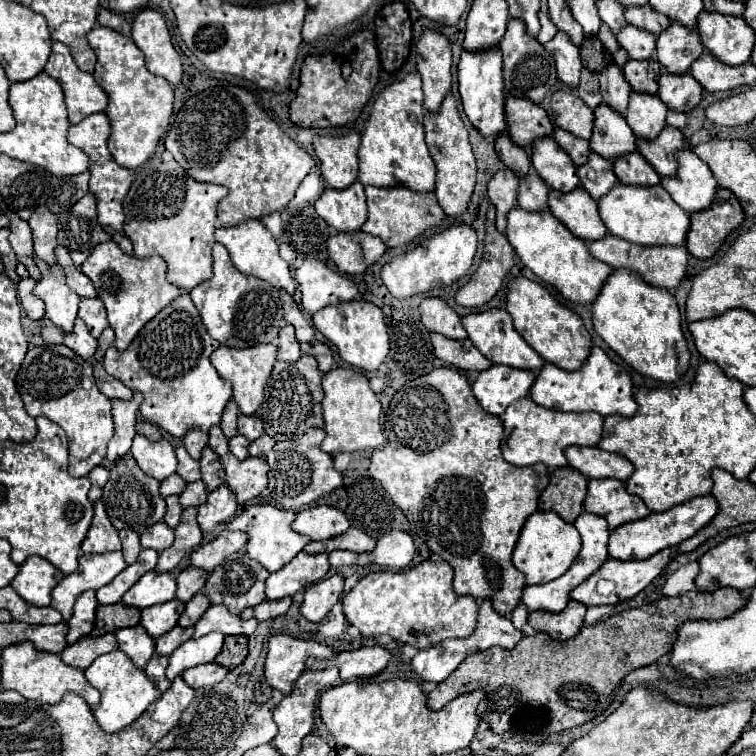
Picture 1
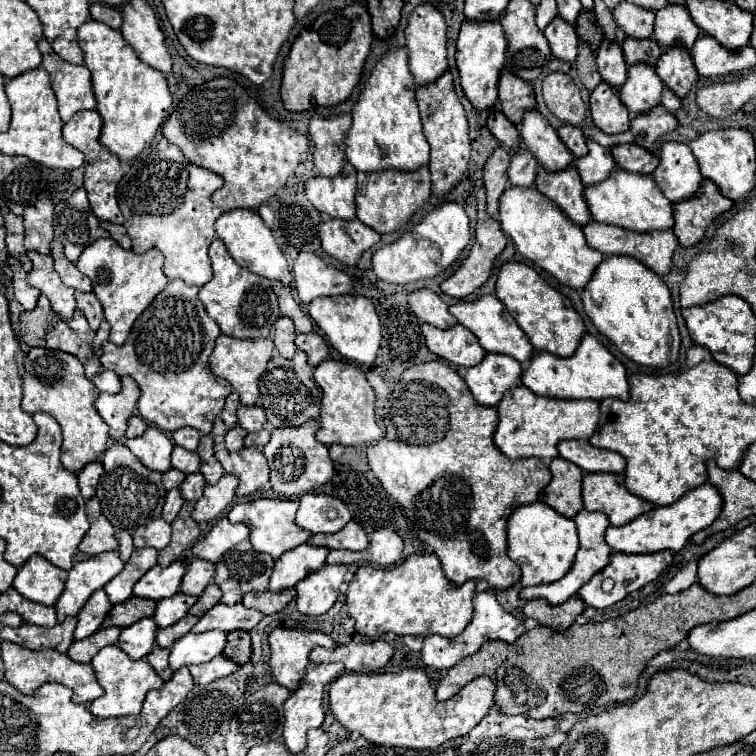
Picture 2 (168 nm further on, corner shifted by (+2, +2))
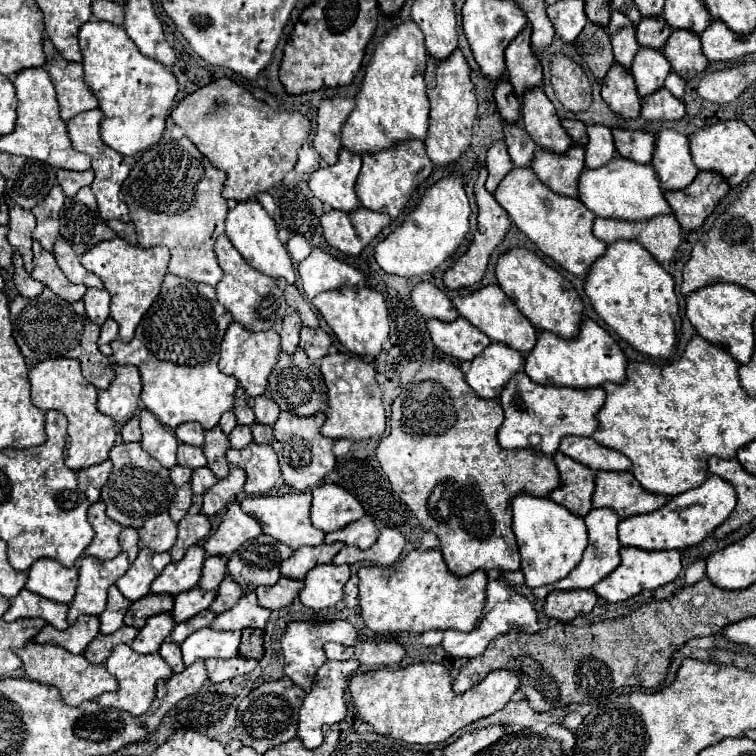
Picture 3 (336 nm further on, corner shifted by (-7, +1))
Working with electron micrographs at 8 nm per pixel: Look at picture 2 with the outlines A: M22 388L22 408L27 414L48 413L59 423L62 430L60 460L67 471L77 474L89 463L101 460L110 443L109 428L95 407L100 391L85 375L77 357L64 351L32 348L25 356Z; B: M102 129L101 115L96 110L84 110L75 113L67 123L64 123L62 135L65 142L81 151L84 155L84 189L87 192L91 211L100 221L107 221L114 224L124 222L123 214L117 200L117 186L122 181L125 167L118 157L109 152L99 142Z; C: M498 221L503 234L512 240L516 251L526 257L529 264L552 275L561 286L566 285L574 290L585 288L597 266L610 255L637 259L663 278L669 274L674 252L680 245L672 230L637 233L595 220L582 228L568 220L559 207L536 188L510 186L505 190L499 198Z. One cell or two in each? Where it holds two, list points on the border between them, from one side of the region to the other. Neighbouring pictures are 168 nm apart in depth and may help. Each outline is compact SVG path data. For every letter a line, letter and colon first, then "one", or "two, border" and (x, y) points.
A: one
B: one
C: two, border (582, 228), (585, 241), (604, 256)

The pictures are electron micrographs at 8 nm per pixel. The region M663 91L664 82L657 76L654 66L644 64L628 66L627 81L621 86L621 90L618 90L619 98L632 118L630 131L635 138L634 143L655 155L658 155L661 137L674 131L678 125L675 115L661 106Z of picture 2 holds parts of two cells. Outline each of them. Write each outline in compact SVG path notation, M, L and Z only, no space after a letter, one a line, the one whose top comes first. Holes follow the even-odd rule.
M644 64L628 66L627 81L618 90L630 118L647 114L661 105L663 91L664 82L657 76L654 66Z
M658 105L649 113L632 118L630 131L635 138L634 143L658 155L661 137L674 131L677 125L675 115Z

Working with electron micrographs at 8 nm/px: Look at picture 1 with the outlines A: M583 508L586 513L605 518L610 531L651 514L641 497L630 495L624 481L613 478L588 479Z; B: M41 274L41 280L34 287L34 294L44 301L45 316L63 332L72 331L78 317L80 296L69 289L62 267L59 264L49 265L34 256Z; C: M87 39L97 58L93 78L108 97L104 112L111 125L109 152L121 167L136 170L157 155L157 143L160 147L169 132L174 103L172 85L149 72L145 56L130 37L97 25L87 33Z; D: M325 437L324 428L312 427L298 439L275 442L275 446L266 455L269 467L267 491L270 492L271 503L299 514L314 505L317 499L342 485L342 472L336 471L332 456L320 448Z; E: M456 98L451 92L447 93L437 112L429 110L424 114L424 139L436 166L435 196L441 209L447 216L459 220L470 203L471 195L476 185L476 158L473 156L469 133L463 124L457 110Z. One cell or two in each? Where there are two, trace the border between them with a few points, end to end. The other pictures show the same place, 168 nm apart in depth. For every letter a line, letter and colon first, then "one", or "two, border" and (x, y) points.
A: one
B: one
C: one
D: one
E: one

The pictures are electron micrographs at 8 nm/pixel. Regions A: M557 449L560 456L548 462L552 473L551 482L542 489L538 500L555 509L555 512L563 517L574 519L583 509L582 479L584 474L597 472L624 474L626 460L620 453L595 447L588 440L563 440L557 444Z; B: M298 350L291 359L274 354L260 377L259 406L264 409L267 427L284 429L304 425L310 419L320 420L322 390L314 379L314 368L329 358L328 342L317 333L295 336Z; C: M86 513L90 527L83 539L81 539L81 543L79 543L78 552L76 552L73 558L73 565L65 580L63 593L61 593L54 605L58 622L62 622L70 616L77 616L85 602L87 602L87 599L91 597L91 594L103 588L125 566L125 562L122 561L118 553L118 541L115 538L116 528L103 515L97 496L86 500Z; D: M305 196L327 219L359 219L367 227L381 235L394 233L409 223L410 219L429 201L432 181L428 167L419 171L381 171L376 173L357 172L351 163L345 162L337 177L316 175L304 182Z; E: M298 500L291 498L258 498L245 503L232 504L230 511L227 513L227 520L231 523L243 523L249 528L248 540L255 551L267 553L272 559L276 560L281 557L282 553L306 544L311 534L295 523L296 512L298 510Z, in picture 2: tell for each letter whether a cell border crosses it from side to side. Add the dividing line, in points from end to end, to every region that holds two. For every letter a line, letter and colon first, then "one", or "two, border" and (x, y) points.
A: two, border (559, 456), (570, 460), (585, 472)
B: two, border (298, 350), (300, 349), (306, 355), (306, 361), (314, 367)
C: two, border (117, 550), (104, 550), (92, 555), (81, 551), (78, 552)
D: two, border (358, 172), (354, 196), (356, 217)
E: one

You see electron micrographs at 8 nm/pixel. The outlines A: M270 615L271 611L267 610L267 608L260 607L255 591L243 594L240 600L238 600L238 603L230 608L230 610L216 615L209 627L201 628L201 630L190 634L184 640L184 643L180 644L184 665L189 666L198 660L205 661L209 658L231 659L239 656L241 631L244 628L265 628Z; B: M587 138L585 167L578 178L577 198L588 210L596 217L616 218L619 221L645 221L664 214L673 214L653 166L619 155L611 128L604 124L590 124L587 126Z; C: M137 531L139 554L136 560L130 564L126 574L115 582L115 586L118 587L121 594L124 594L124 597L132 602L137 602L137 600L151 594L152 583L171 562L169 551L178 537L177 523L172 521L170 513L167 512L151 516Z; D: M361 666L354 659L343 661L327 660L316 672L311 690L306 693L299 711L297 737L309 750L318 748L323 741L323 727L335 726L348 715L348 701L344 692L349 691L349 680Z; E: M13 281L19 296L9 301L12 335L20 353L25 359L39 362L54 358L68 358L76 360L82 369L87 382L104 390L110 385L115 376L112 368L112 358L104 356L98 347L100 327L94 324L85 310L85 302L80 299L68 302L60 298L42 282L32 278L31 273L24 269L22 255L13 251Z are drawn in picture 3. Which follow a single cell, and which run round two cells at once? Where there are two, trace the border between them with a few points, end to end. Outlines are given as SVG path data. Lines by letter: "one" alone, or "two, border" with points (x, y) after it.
A: two, border (209, 627), (219, 630), (240, 631)
B: two, border (617, 154), (599, 167), (585, 167)
C: two, border (139, 549), (147, 547), (157, 552), (168, 552)
D: one
E: two, border (45, 287), (34, 297), (20, 295)

